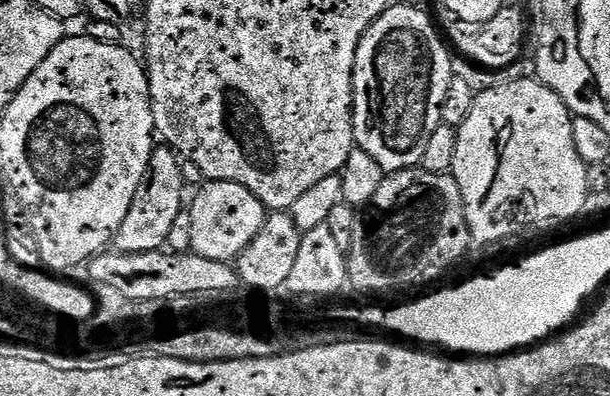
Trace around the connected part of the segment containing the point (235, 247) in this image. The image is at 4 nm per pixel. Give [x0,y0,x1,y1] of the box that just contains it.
[189,180,269,262]

